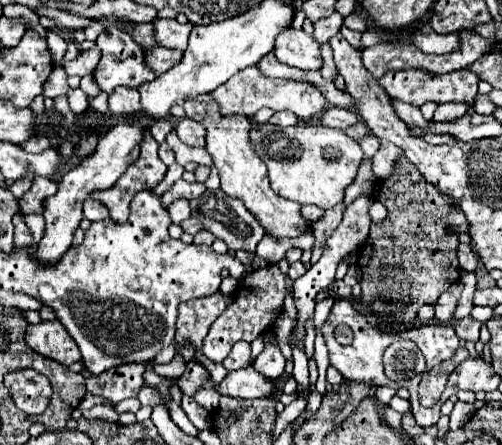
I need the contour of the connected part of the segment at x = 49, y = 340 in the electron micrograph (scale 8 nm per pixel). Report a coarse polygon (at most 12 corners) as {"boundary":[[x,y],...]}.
{"boundary":[[57,319],[29,325],[35,353],[65,367],[81,361],[79,347]]}

